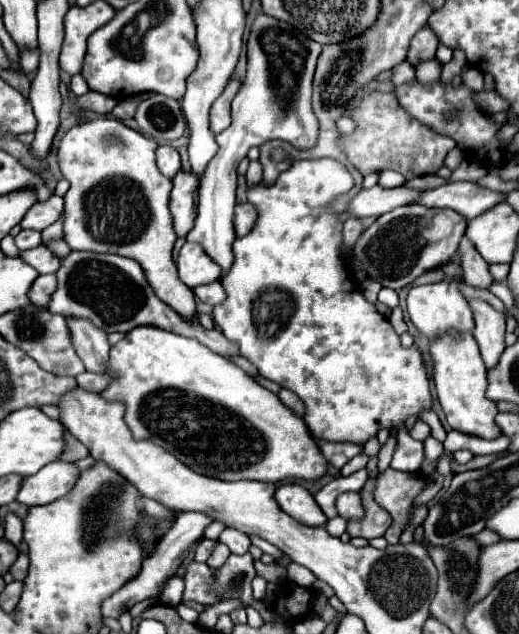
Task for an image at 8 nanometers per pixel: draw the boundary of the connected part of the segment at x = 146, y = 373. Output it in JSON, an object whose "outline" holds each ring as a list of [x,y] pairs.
{"outline":[[[138,326],[138,330],[128,332],[122,342],[110,348],[104,374],[112,380],[100,396],[126,406],[124,420],[132,436],[162,446],[198,474],[230,482],[246,478],[276,484],[286,478],[318,480],[328,470],[328,460],[304,420],[286,408],[274,392],[260,386],[242,368],[202,346],[198,340],[170,334],[154,326]]]}

